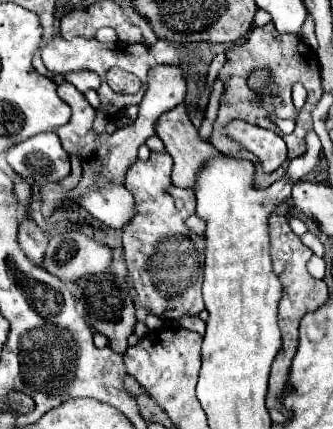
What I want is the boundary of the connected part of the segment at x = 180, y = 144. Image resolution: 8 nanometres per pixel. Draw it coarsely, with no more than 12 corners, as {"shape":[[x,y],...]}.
{"shape":[[185,103],[163,113],[155,135],[173,157],[171,179],[195,187],[195,171],[219,151],[199,137]]}

